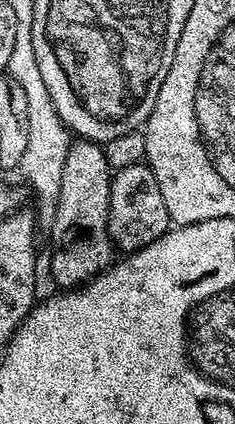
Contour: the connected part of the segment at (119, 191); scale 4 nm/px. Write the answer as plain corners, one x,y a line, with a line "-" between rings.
139,162
126,165
117,169
110,178
110,217
106,223
106,229
110,231
110,239
122,250
137,250
146,248
156,238
160,238
165,232
170,231
172,221
168,214
168,206
164,206
164,197
160,194
160,186
152,174
149,163

